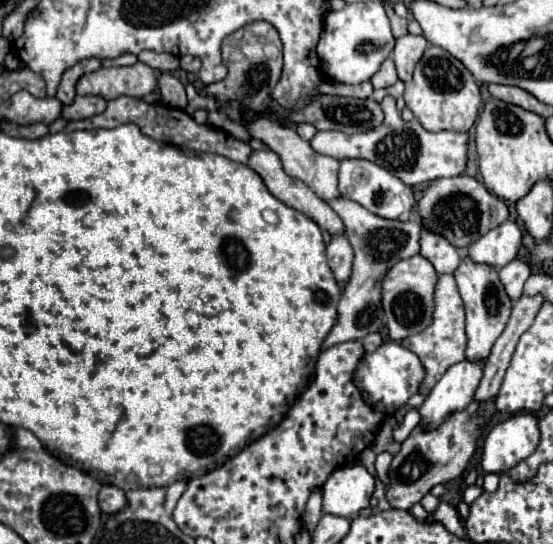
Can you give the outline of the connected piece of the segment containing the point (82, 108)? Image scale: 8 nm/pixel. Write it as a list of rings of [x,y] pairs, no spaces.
[[[76,95],[74,103],[62,107],[62,117],[72,121],[72,119],[88,119],[106,109],[106,99],[102,95]]]

